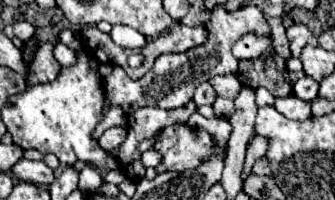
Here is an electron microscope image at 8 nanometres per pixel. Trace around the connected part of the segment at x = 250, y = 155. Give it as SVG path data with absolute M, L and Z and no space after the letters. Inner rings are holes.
M254 135L254 137L252 137L252 141L250 141L250 145L248 145L248 151L246 151L246 163L244 163L242 179L246 179L246 177L250 175L250 169L252 169L254 161L266 155L266 147L268 147L268 143L266 143L264 137L260 137L260 135Z

